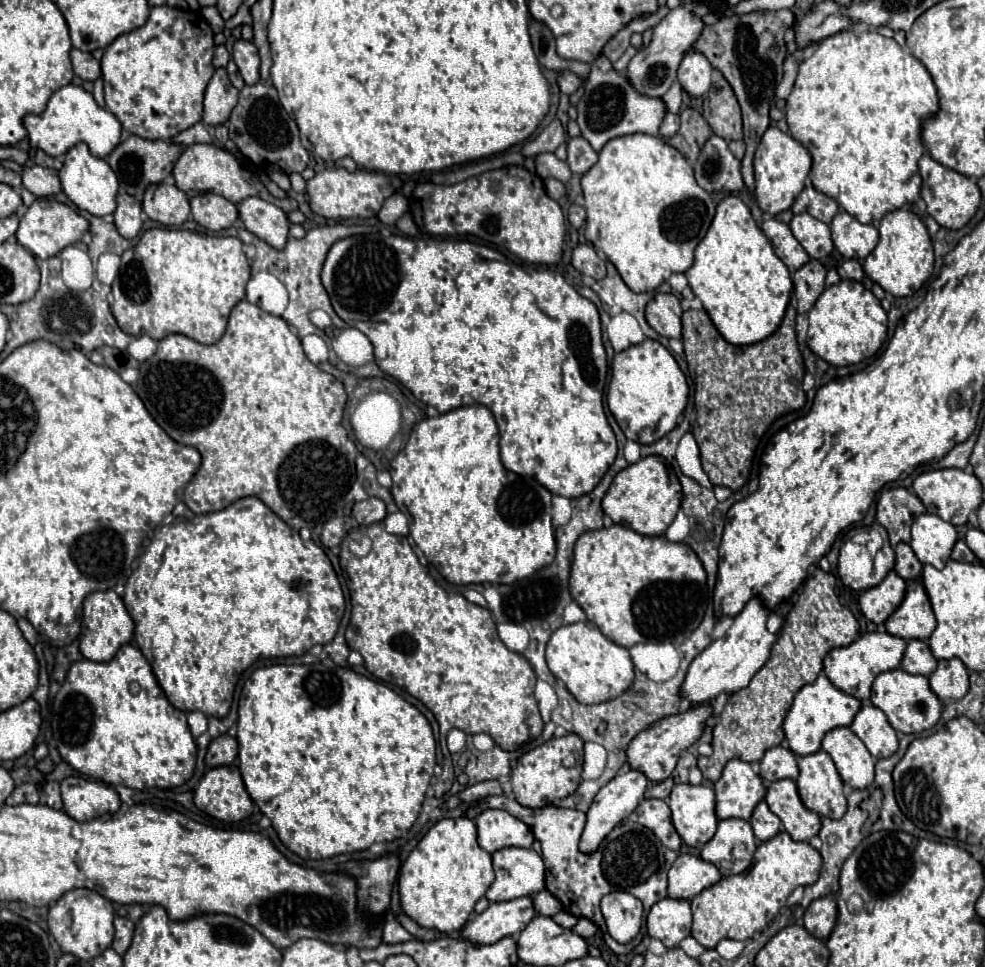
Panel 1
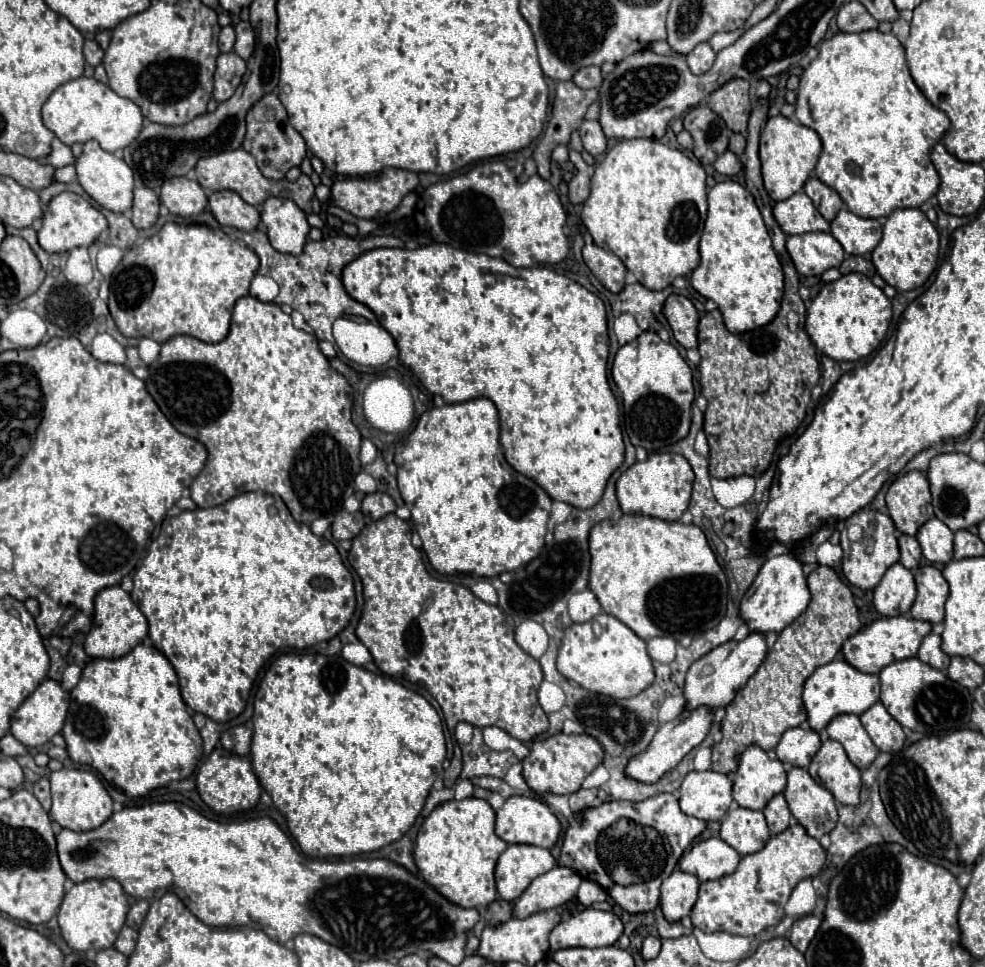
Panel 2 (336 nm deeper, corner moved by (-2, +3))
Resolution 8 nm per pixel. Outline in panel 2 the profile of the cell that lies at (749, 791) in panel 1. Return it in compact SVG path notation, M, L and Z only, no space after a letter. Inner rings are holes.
M751 746L739 758L733 780L733 800L741 808L763 810L775 794L783 792L785 784L787 774L783 764L771 760L759 746Z

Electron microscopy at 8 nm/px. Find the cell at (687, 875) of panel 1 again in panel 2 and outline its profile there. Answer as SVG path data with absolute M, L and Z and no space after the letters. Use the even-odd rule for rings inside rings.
M709 838L697 842L679 860L679 868L683 872L697 876L699 882L723 878L735 872L737 864L739 864L739 854L721 838Z

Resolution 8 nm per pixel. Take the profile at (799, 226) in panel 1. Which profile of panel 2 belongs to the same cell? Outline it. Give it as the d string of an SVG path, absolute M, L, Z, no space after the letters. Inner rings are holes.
M797 192L787 200L781 200L773 208L773 216L785 234L805 232L829 232L829 222L817 212L811 198L805 192Z

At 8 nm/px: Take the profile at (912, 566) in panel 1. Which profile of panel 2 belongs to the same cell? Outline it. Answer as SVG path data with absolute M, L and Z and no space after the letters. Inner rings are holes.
M901 534L901 536L899 536L899 550L901 550L901 560L899 560L899 562L901 562L905 568L909 568L909 570L919 568L921 548L919 548L917 538Z

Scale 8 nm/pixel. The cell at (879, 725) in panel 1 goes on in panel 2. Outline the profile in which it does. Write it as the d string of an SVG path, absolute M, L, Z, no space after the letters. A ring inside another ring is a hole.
M881 702L873 704L867 712L863 712L861 716L861 724L865 726L867 734L871 736L873 744L881 750L881 752L899 752L903 748L905 742L905 734L901 724L885 710L885 706Z

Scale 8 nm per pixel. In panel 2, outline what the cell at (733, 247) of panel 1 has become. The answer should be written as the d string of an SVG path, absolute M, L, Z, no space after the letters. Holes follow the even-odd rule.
M727 180L709 190L709 214L699 254L701 264L691 274L691 286L719 306L729 332L749 332L777 316L783 298L783 270L761 212L741 184Z

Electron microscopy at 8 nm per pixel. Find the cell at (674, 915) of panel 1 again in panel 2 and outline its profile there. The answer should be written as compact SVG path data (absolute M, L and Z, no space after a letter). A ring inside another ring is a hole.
M675 870L661 884L661 910L667 922L679 922L683 916L689 916L697 900L699 880L693 874Z

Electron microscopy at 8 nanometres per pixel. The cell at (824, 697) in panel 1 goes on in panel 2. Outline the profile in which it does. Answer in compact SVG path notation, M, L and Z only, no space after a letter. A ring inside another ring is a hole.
M833 660L825 666L819 666L807 680L803 690L803 706L807 712L807 722L811 730L821 732L827 724L839 714L863 714L879 702L879 676L877 674L863 674L849 666L845 660Z

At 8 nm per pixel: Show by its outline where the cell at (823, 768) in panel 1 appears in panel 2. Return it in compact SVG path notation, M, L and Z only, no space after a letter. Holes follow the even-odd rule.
M825 740L807 770L811 778L819 782L823 788L827 788L839 804L859 804L861 772L849 762L839 742Z

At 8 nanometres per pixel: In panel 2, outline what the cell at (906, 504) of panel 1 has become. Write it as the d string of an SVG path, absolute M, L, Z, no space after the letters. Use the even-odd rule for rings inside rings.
M911 470L899 476L887 490L887 510L901 534L915 536L921 524L933 516L929 480L923 472Z

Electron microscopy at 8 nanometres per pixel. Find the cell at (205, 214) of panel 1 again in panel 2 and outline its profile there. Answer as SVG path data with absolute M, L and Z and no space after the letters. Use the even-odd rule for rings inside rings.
M219 190L209 196L209 210L215 220L223 226L233 226L239 230L255 230L259 224L259 210L241 200L239 194L231 190Z

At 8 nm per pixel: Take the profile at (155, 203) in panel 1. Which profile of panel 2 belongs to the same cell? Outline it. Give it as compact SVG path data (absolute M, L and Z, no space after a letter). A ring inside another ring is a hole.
M185 176L167 180L161 186L159 200L171 214L177 216L201 214L207 206L207 194L203 192L203 188L195 180L189 180Z

